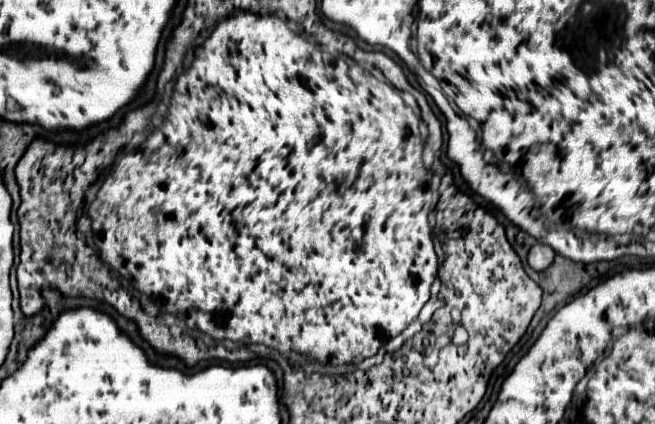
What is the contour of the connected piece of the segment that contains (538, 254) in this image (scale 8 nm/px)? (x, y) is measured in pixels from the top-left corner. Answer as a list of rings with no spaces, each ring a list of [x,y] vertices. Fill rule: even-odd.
[[[536,244],[536,246],[530,248],[528,264],[530,264],[534,270],[542,272],[542,270],[546,270],[546,268],[554,262],[554,258],[556,258],[556,252],[554,252],[550,246],[546,246],[546,244]]]

